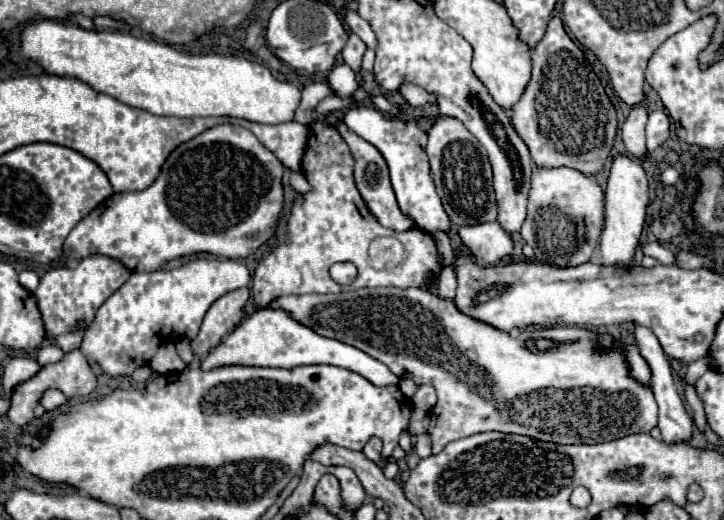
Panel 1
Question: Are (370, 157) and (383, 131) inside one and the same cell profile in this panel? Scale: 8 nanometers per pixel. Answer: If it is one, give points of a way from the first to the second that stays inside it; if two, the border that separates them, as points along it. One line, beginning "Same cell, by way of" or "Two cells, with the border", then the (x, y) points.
Two cells, with the border (344, 122), (349, 127), (349, 130), (355, 132), (363, 140), (367, 140), (369, 144), (373, 144), (383, 154), (390, 172), (393, 190)

